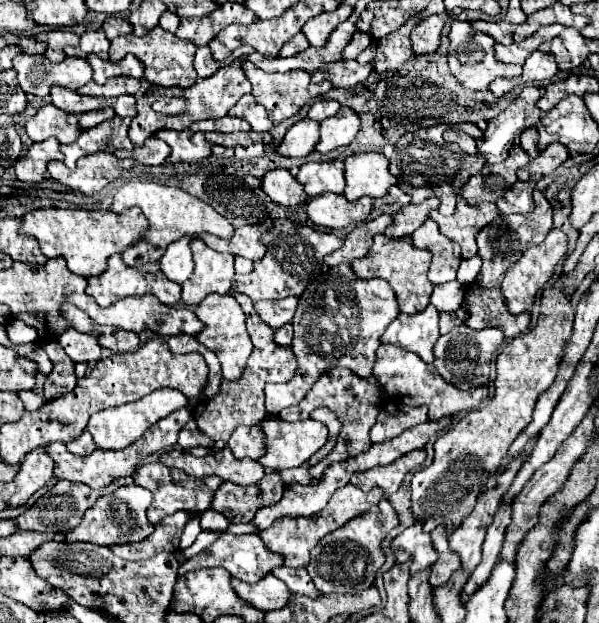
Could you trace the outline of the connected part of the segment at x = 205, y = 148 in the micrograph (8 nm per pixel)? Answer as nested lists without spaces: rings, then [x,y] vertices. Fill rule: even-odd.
[[[189,129],[185,131],[157,131],[157,137],[163,139],[165,143],[169,143],[171,147],[171,153],[167,157],[169,163],[179,163],[179,161],[199,161],[199,159],[205,159],[211,155],[211,143],[205,139],[205,135],[199,131],[199,133],[193,133]]]

